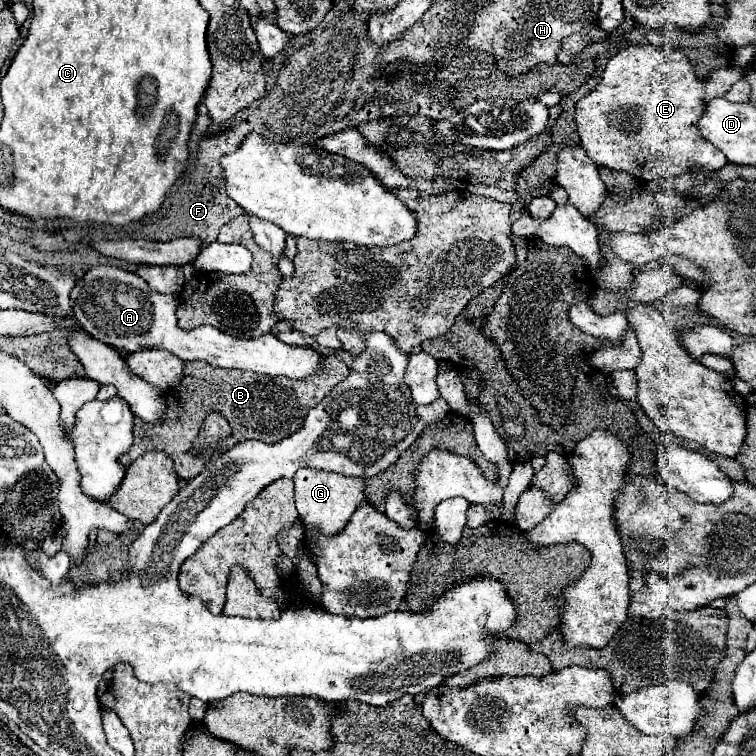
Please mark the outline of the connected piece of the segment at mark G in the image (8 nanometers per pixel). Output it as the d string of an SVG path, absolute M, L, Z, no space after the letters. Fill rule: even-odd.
M300 468L294 476L296 486L296 508L300 518L306 522L306 526L320 528L324 534L336 534L344 528L348 518L354 514L358 504L366 500L364 496L364 480L362 478L346 478L334 472L314 470L314 468Z

